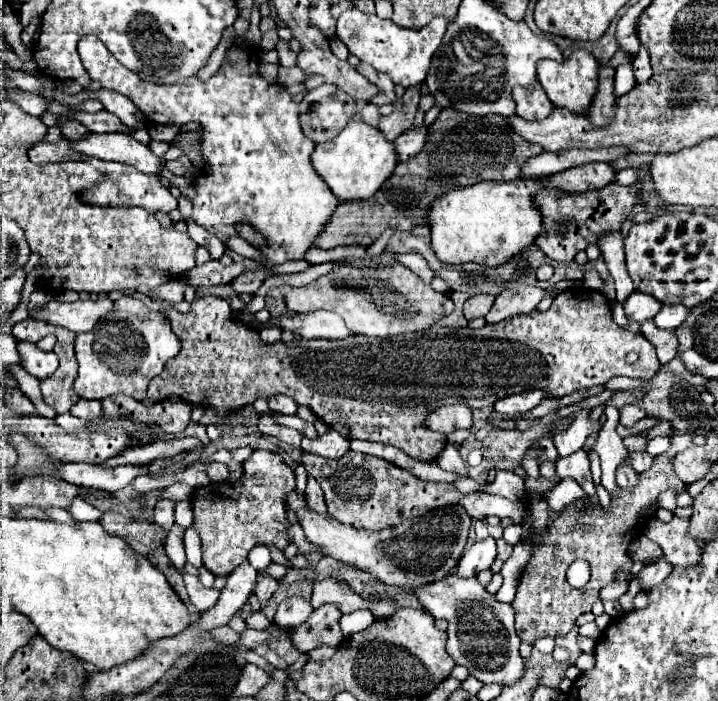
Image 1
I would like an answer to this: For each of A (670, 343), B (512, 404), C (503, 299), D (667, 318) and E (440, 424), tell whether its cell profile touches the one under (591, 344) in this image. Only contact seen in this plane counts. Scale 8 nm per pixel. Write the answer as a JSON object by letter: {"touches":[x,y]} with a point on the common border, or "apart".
{"A":{"touches":[652,345]},"B":{"touches":[524,390]},"C":{"touches":[511,317]},"D":"apart","E":{"touches":[439,407]}}

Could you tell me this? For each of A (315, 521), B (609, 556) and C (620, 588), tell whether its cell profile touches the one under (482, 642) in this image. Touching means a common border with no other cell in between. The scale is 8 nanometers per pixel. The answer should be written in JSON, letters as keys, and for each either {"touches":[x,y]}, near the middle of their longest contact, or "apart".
{"A":{"touches":[433,581]},"B":{"touches":[514,623]},"C":"apart"}

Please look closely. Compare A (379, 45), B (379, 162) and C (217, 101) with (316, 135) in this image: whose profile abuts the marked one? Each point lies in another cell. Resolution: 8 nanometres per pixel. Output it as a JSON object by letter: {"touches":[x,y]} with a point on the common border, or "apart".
{"A":"apart","B":{"touches":[338,133]},"C":{"touches":[302,128]}}

